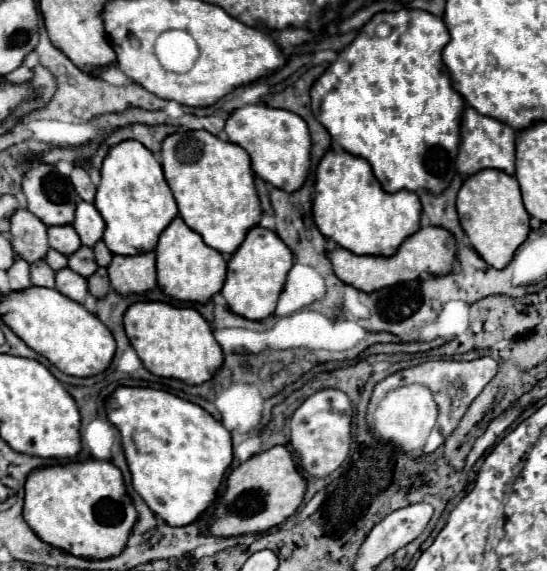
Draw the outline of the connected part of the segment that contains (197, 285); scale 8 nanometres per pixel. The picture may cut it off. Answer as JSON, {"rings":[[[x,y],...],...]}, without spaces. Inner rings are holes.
{"rings":[[[179,216],[165,228],[155,248],[157,254],[157,282],[165,296],[177,302],[207,304],[215,294],[221,292],[227,276],[227,262],[223,254],[209,248],[203,238],[193,232]]]}

